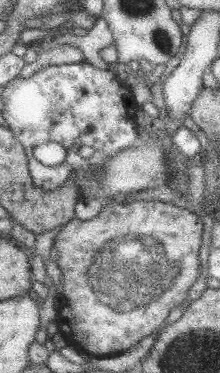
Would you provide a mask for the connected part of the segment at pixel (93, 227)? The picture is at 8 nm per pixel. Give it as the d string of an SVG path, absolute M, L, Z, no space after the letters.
M112 201L110 204L104 205L100 214L91 220L80 220L78 218L72 220L64 226L64 230L56 236L54 247L58 252L57 263L64 274L64 292L62 294L61 309L59 316L61 322L59 324L62 341L70 343L88 353L91 357L118 355L120 353L134 348L136 344L140 344L146 336L154 334L172 314L172 310L181 306L188 301L190 292L194 288L194 284L200 278L200 250L204 246L204 221L193 212L192 209L183 208L176 204L162 201L130 201L120 203Z

